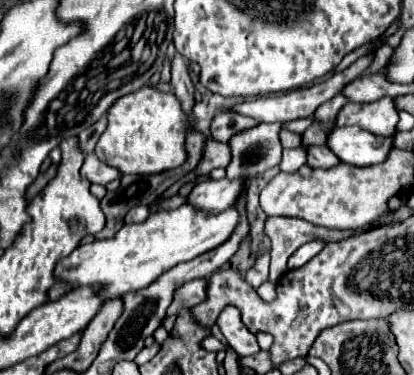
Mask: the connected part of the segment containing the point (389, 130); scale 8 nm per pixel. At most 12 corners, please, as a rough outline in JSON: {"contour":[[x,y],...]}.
{"contour":[[392,98],[348,102],[336,126],[360,126],[394,138],[398,110]]}

